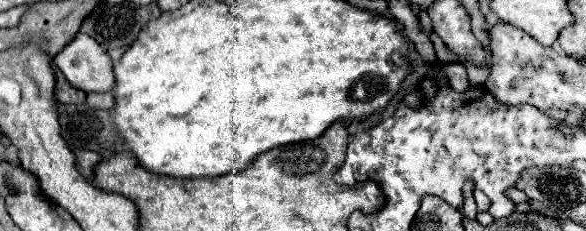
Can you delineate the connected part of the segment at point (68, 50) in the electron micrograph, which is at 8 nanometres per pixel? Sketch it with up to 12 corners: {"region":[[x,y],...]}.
{"region":[[82,32],[54,56],[78,90],[114,86],[112,58]]}

